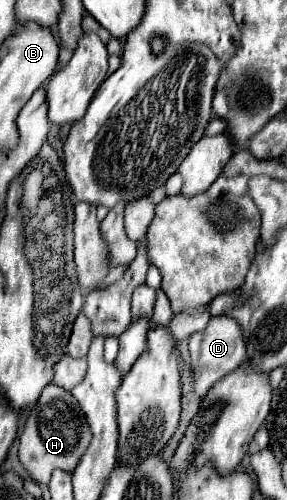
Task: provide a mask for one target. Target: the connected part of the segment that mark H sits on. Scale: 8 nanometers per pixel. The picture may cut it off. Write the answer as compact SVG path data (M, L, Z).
M51 383L43 389L41 399L29 413L29 419L21 435L19 459L23 467L29 471L31 479L35 479L37 483L49 483L53 469L73 471L83 453L87 451L89 443L91 443L91 429L87 429L87 419L83 411L79 411L75 397L63 387Z

